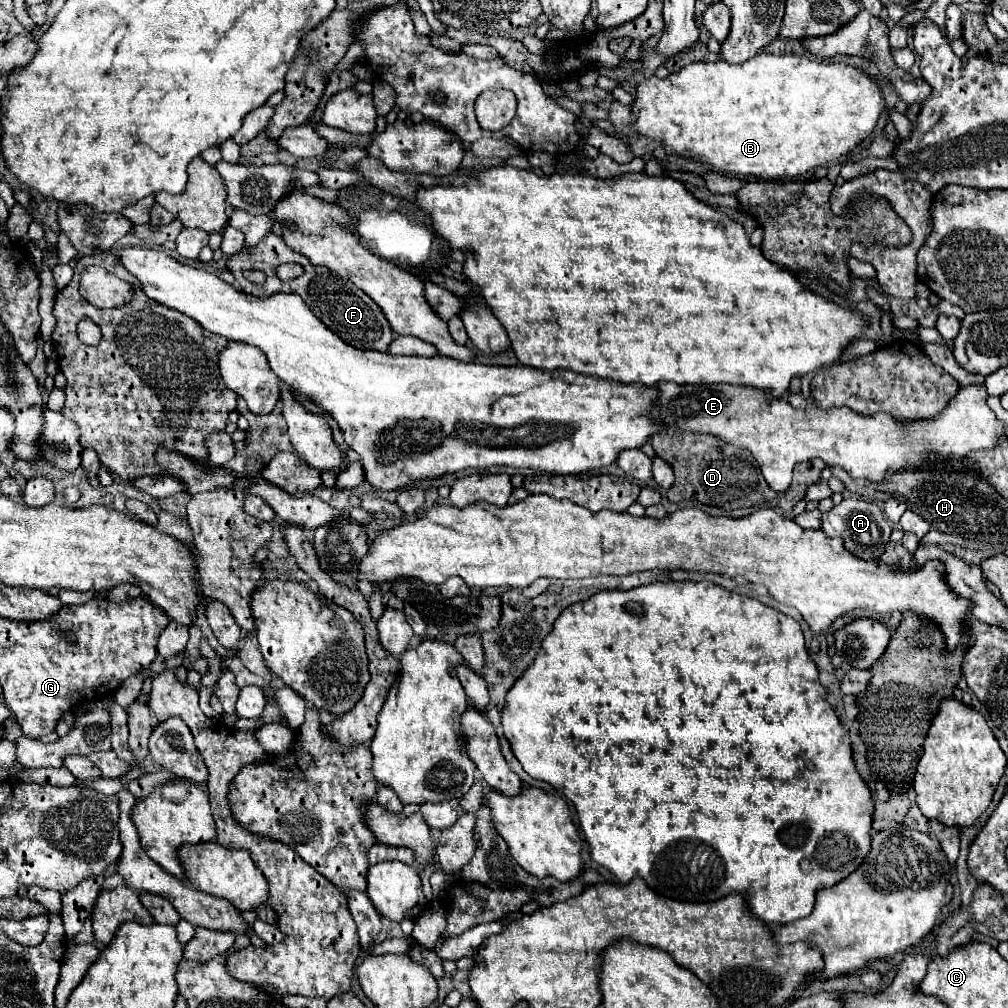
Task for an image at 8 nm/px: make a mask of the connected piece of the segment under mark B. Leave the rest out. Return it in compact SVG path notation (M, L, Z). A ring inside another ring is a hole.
M758 53L756 57L750 57L746 63L726 63L724 59L718 59L714 63L690 63L686 67L682 67L678 73L668 75L666 79L658 79L658 77L648 77L642 83L638 83L636 87L636 99L632 103L632 111L634 111L634 123L632 127L636 129L636 133L650 137L652 141L660 143L666 151L674 151L678 155L696 155L690 159L696 159L700 163L710 165L714 171L724 173L724 175L732 175L732 177L762 177L762 179L778 179L778 177L798 177L808 173L814 167L826 165L828 161L836 161L842 155L846 155L850 149L854 149L862 139L866 139L876 121L880 111L884 109L884 99L880 95L878 85L862 71L844 65L844 63L830 63L830 61L810 61L806 57L794 57L794 55L766 55L766 53Z

